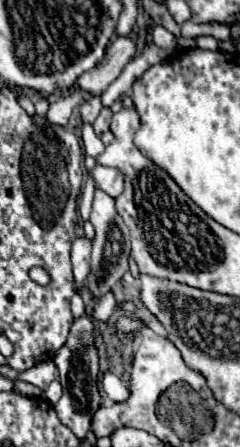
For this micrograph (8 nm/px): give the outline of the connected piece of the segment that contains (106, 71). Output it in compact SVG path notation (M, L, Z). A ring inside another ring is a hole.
M119 36L115 42L107 46L107 54L101 64L97 64L93 70L85 72L77 82L75 88L89 90L93 96L101 96L107 86L123 72L127 62L137 52L137 40L131 36Z

